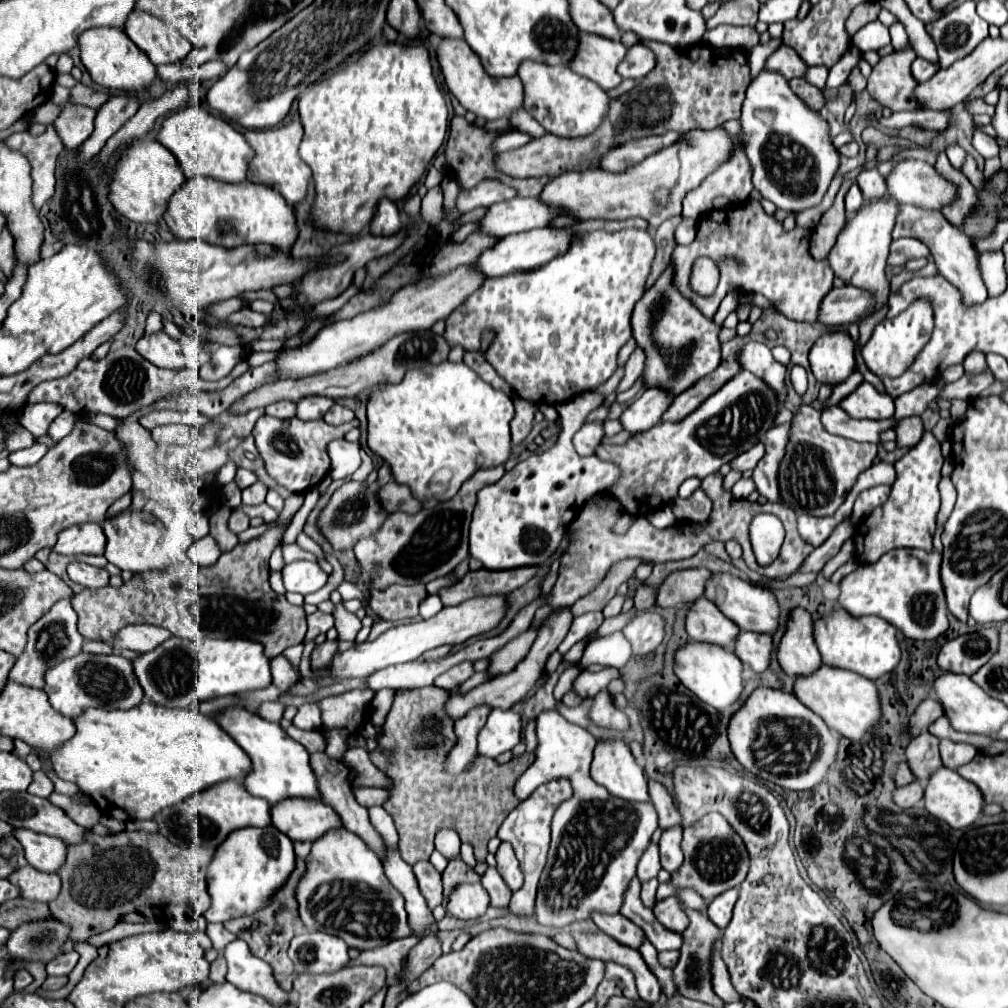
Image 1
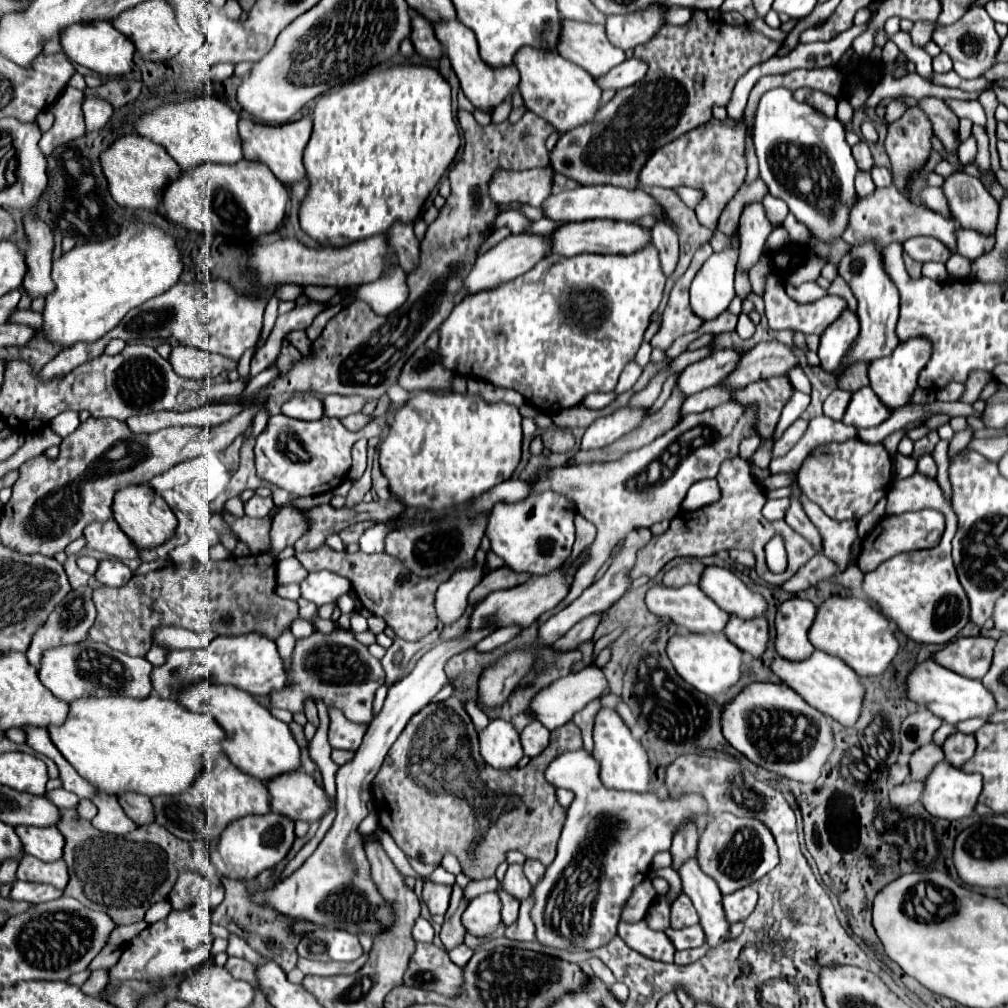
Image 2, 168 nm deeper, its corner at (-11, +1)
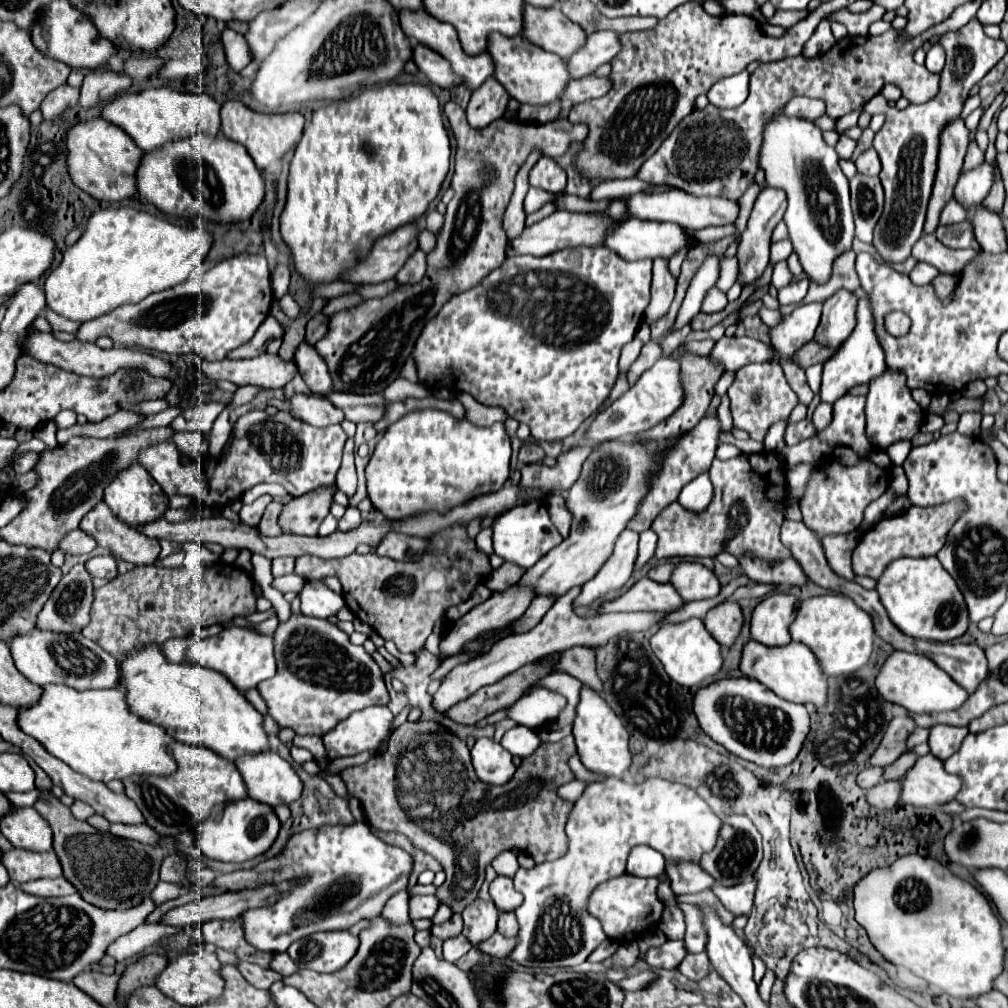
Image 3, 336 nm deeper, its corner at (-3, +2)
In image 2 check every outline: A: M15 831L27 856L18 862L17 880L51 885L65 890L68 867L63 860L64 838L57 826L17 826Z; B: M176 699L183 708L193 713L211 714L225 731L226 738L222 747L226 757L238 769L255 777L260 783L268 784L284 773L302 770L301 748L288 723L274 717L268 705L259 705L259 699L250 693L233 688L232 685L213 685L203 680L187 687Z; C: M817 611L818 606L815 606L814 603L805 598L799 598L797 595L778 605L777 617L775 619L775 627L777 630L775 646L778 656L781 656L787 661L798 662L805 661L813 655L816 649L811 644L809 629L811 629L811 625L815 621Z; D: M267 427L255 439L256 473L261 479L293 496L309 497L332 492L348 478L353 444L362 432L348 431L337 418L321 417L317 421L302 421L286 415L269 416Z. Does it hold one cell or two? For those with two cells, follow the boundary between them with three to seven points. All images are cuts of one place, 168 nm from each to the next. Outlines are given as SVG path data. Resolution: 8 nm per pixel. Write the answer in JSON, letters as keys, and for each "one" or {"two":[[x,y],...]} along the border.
{"A":{"two":[[28,854],[45,861],[62,858]]},"B":"one","C":"one","D":"one"}

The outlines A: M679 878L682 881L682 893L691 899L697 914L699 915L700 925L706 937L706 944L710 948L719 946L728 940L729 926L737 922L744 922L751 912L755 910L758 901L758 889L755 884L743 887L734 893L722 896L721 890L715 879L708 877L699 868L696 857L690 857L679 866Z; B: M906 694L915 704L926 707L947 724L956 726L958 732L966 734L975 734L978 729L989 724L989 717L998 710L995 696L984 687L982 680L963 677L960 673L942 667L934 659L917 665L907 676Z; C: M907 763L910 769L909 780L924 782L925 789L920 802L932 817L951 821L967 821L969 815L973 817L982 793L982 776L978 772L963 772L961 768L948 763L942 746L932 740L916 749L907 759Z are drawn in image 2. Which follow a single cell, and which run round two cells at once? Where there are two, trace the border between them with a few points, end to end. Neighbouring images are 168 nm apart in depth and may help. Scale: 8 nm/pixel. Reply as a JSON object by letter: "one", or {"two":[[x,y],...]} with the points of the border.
{"A":{"two":[[722,896],[721,904],[729,924]]},"B":{"two":[[987,720],[981,717],[973,717],[962,720],[955,725]]},"C":{"two":[[944,760],[941,760],[930,771],[924,782]]}}

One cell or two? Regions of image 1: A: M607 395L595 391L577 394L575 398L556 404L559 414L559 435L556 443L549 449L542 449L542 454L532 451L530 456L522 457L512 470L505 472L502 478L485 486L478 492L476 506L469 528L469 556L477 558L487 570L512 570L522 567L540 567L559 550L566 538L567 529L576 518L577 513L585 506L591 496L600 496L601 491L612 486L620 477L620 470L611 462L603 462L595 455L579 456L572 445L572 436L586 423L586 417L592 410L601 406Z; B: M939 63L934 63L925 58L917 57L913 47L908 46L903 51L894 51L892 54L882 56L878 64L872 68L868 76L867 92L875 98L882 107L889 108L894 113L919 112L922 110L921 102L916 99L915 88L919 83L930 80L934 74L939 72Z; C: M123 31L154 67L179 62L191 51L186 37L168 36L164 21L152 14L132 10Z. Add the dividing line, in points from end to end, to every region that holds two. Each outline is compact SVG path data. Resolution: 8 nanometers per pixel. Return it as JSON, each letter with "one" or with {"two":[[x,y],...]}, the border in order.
{"A":"one","B":{"two":[[917,57],[911,62],[910,70],[911,76],[918,83]]},"C":"one"}

